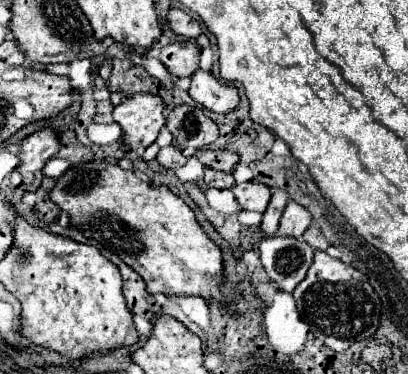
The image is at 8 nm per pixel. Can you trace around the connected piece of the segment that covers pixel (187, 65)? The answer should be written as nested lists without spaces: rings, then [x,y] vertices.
[[[174,41],[162,47],[160,53],[160,61],[174,77],[184,77],[184,75],[190,77],[198,69],[198,57],[200,57],[200,49],[190,41]]]

